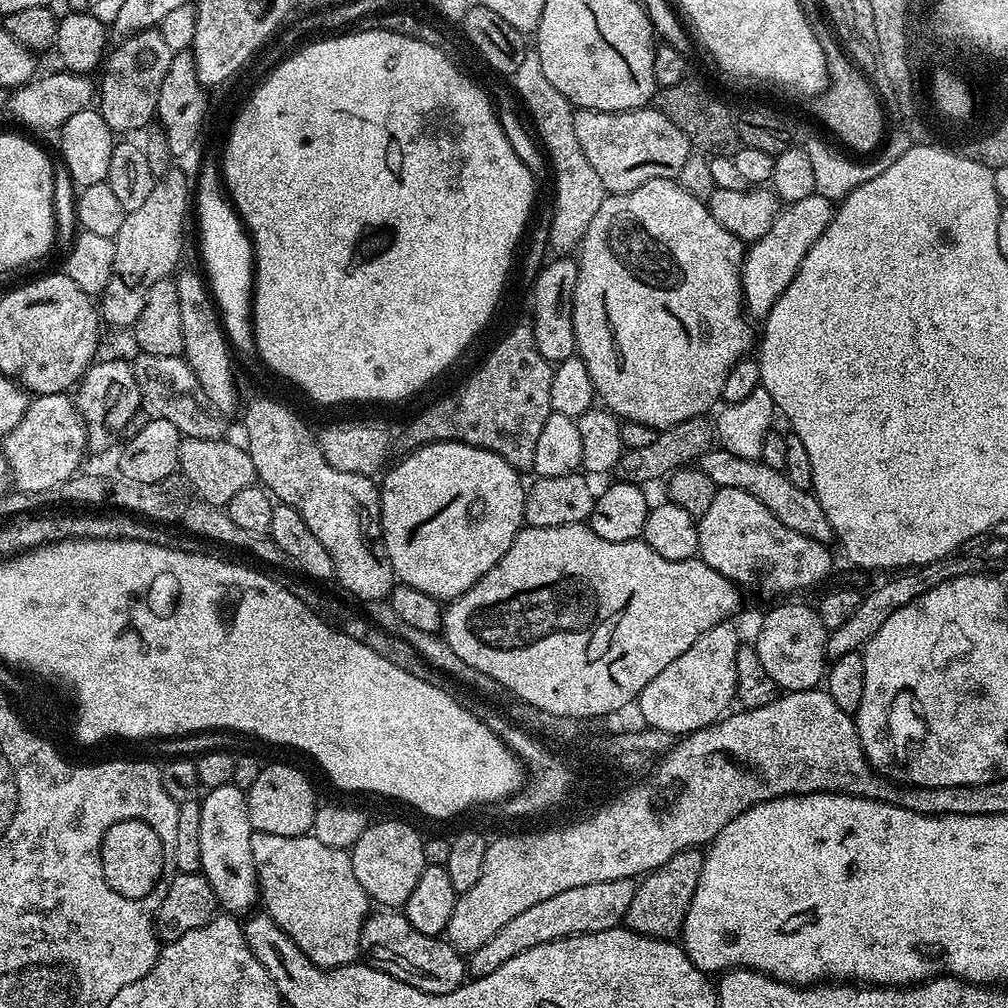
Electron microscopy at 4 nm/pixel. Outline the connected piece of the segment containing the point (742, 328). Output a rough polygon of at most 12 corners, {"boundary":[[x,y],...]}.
{"boundary":[[675,179],[605,195],[576,355],[621,421],[705,415],[754,348],[745,241]]}

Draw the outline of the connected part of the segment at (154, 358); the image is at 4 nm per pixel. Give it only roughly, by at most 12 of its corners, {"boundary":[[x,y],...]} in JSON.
{"boundary":[[183,355],[131,361],[149,417],[219,440],[225,417]]}

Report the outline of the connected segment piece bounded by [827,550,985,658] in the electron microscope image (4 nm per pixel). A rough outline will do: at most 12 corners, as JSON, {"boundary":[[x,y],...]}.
{"boundary":[[968,550],[888,578],[829,631],[827,655],[860,652],[906,602],[984,571]]}

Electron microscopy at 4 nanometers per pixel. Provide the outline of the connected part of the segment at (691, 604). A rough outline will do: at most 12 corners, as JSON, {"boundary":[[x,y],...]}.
{"boundary":[[587,523],[525,526],[444,608],[555,716],[633,703],[742,592]]}

